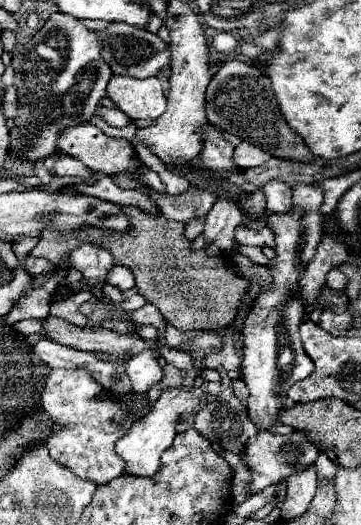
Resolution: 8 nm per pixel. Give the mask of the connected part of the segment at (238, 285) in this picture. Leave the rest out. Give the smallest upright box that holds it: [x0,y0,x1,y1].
[29,207,247,331]

